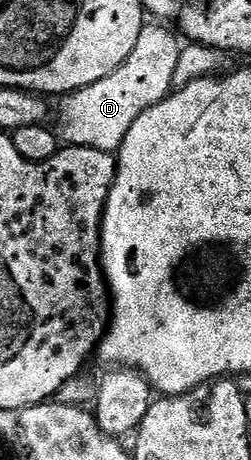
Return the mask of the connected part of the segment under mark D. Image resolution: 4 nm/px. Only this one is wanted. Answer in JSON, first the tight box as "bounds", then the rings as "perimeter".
{"bounds":[59,22,226,153],"perimeter":[[[160,22],[145,23],[130,58],[126,58],[118,70],[90,86],[79,88],[77,92],[67,93],[60,104],[59,139],[74,148],[119,153],[126,134],[130,134],[130,126],[134,126],[150,106],[162,102],[173,89],[190,86],[190,82],[198,78],[225,71],[226,56],[219,48],[188,42],[180,52],[177,33],[173,32]]]}

